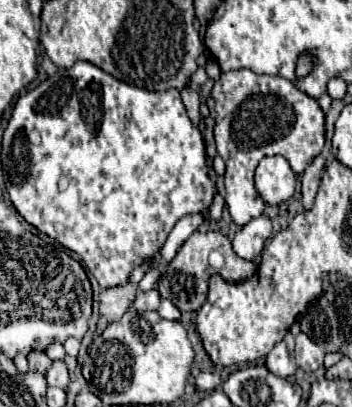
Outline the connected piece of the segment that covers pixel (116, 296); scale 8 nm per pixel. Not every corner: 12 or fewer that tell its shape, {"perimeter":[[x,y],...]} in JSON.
{"perimeter":[[136,283],[104,289],[100,313],[118,321],[134,303]]}

